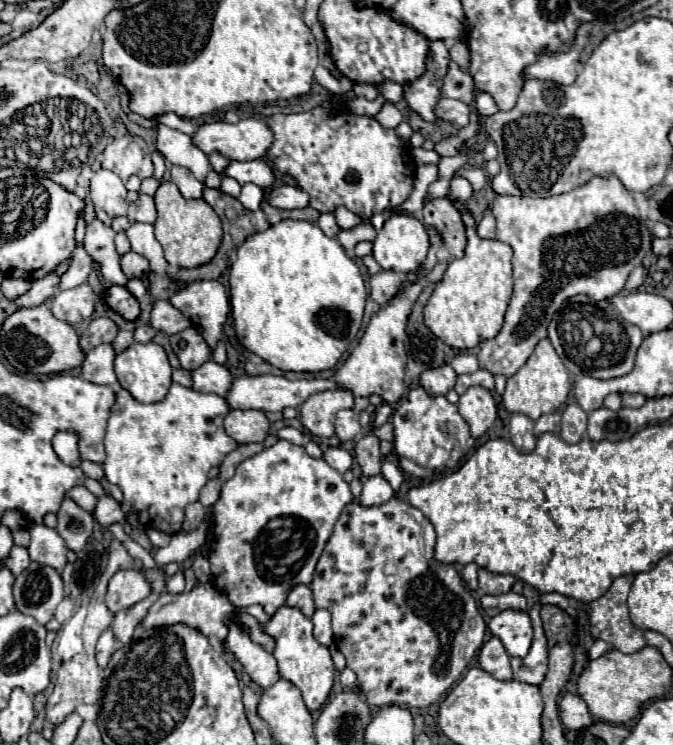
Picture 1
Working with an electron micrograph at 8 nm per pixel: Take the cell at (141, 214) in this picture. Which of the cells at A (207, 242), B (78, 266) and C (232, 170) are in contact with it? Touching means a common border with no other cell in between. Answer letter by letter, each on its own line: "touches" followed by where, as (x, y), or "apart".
A: touches (156, 210)
B: apart
C: apart

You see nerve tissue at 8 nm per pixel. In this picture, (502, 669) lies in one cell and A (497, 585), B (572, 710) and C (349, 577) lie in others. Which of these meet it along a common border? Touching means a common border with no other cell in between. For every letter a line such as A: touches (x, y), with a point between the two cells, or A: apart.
A: apart
B: apart
C: touches (480, 648)

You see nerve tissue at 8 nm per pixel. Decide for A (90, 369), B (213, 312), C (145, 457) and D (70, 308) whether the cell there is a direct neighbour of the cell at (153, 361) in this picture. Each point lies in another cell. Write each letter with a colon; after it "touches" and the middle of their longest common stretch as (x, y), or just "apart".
A: touches (114, 370)
B: apart
C: touches (141, 401)
D: apart

